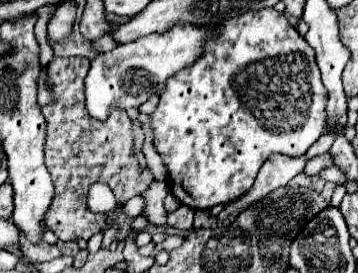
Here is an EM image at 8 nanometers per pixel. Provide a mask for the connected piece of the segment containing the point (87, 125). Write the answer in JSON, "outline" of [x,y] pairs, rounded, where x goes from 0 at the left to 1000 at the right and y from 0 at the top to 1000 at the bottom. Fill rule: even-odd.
{"outline":[[[151,209],[134,231],[134,282],[151,304],[156,377],[117,392],[134,443],[128,509],[128,612],[145,641],[156,707],[128,788],[128,824],[156,853],[162,875],[196,883],[212,868],[251,875],[285,853],[296,832],[296,780],[257,780],[246,766],[240,722],[257,670],[296,670],[324,729],[369,729],[374,714],[408,700],[430,656],[402,656],[402,612],[374,560],[369,443],[352,407],[318,407],[313,436],[268,443],[246,421],[235,392],[235,282],[246,267],[251,223],[240,209]]]}

